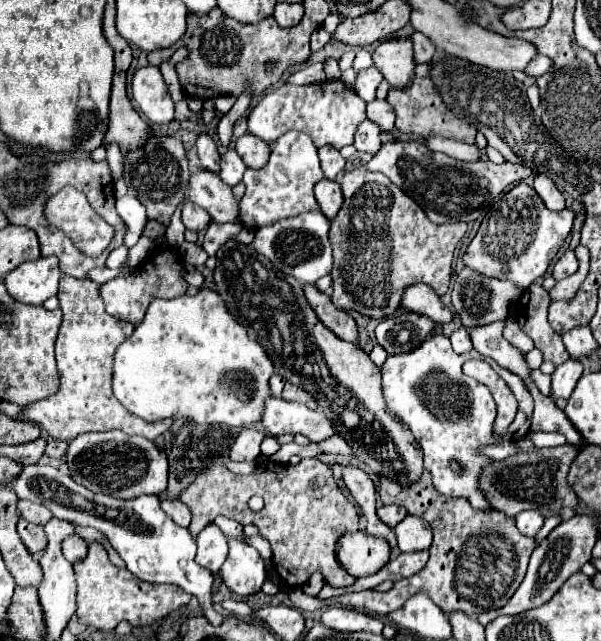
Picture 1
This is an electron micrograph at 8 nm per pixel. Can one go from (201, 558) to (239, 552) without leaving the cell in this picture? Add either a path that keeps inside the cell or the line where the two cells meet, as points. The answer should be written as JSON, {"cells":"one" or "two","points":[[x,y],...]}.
{"cells":"two","points":[[214,522],[227,537],[229,545],[227,559],[223,562],[219,572]]}

